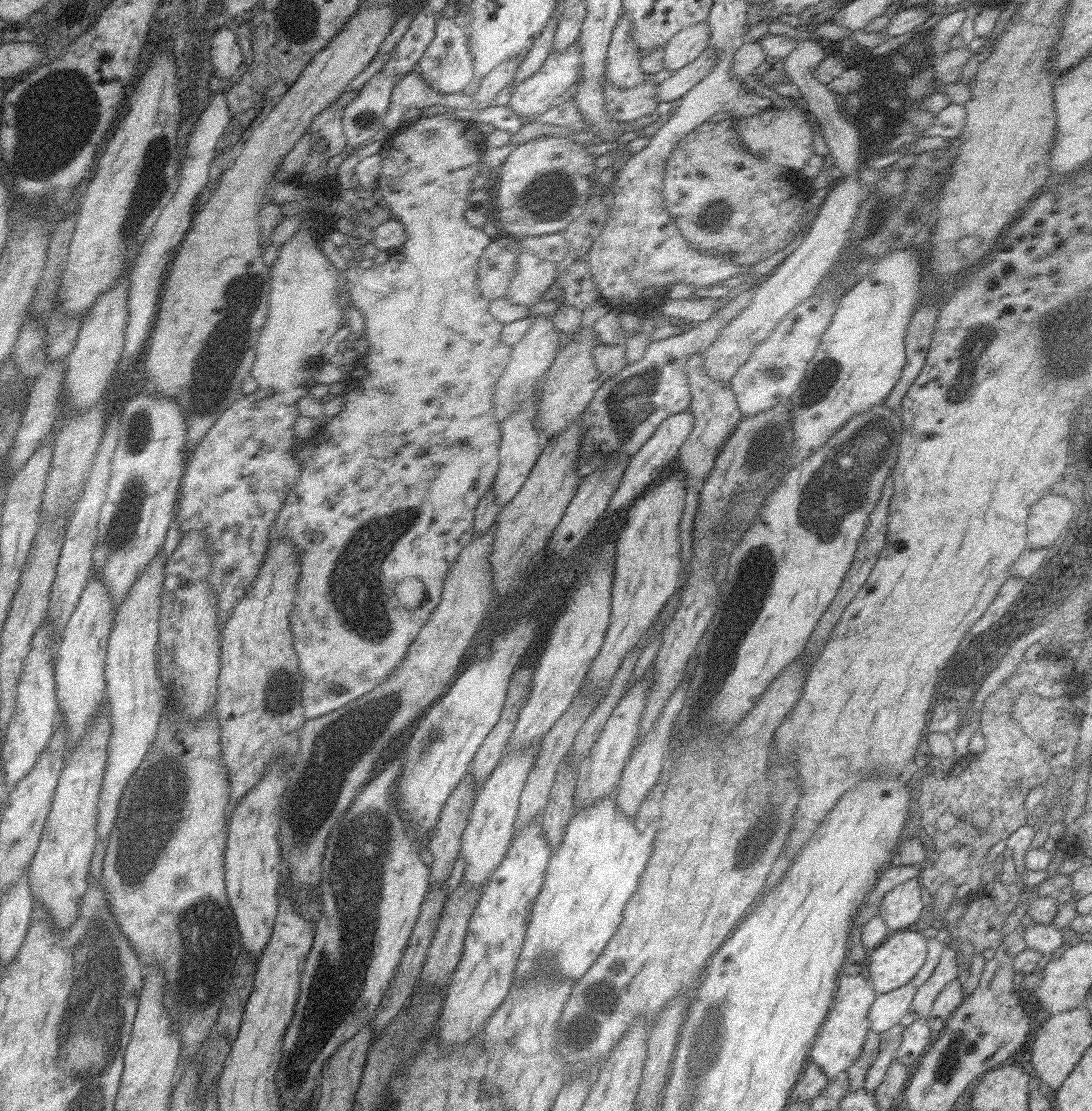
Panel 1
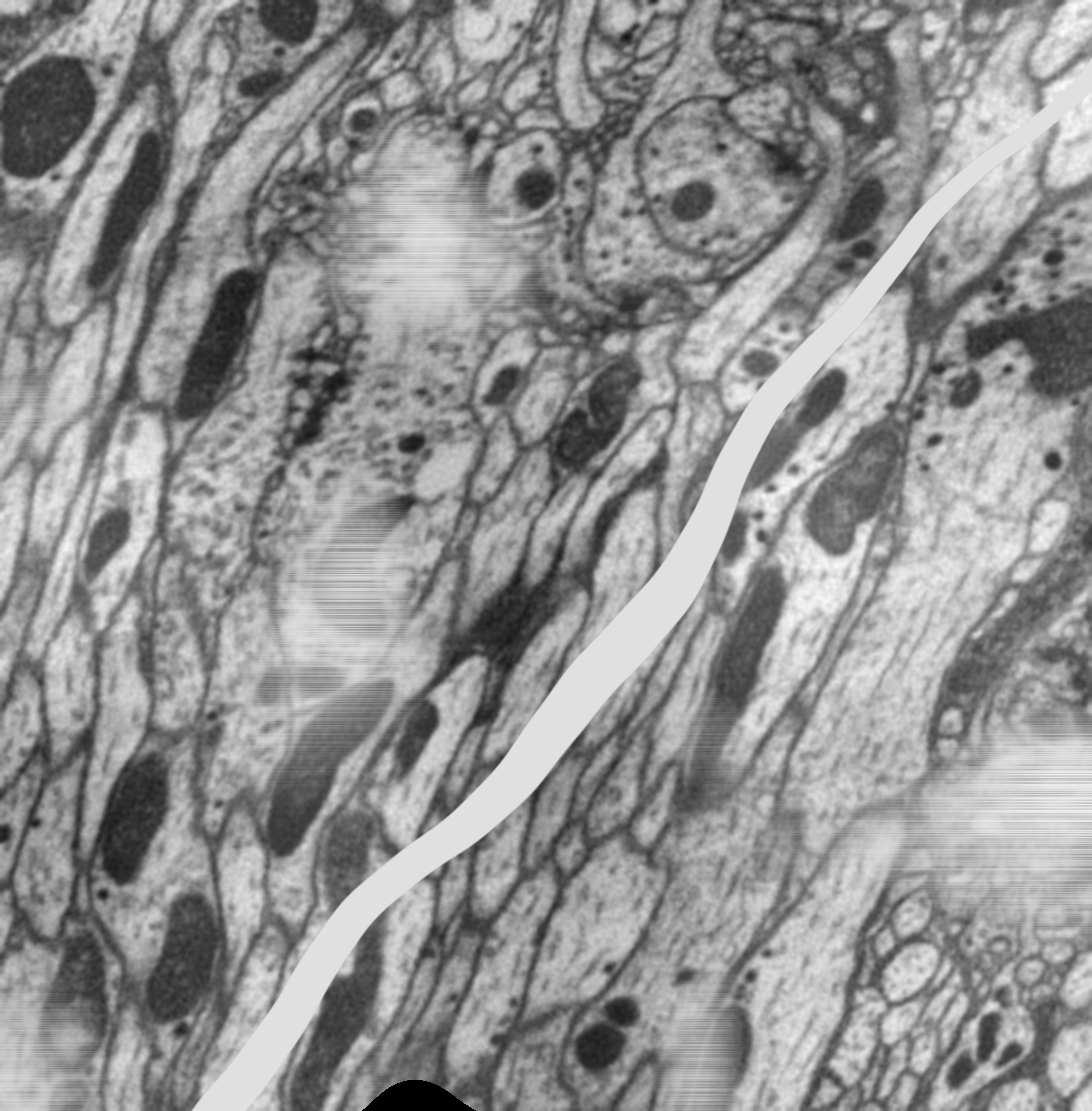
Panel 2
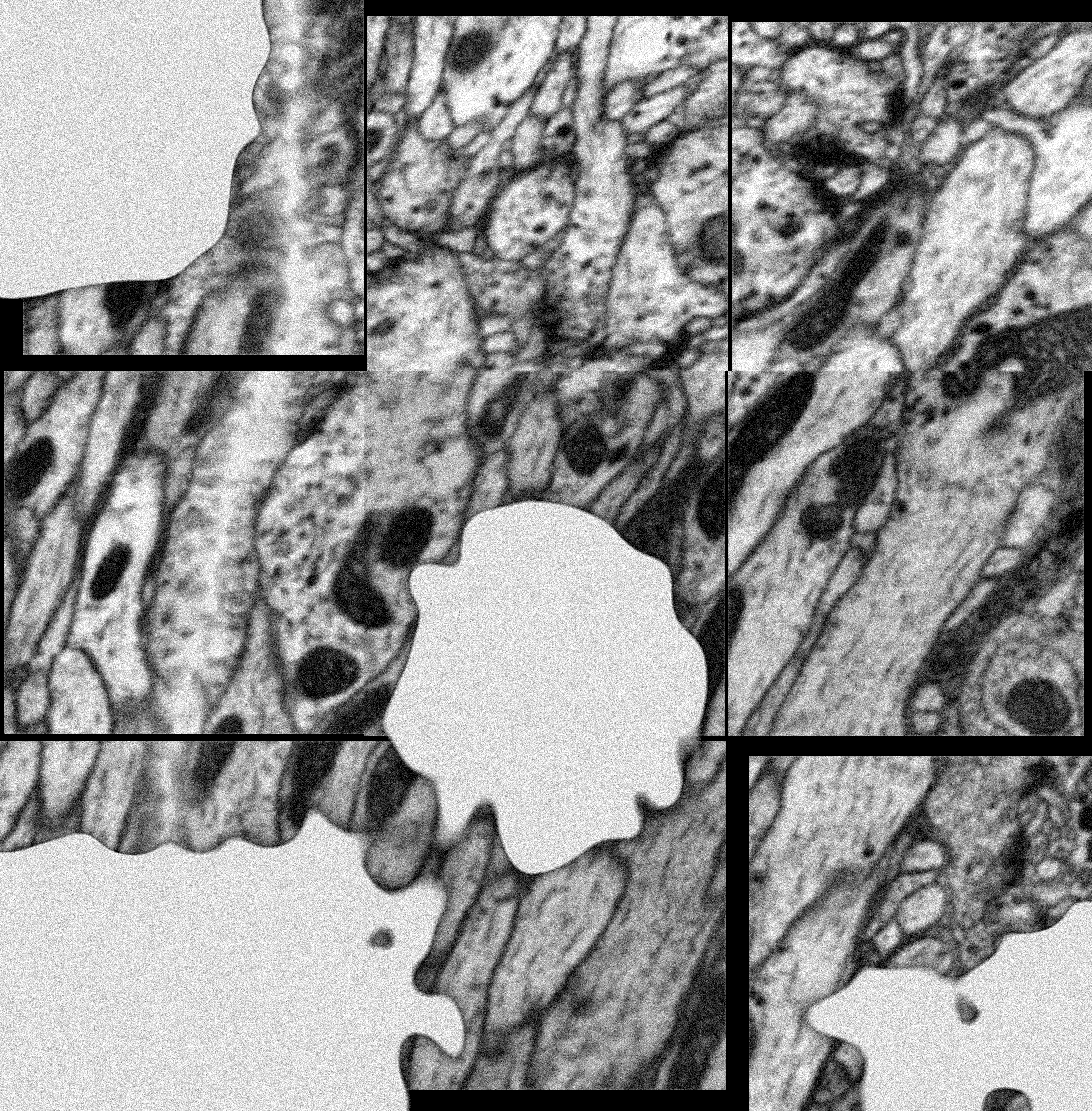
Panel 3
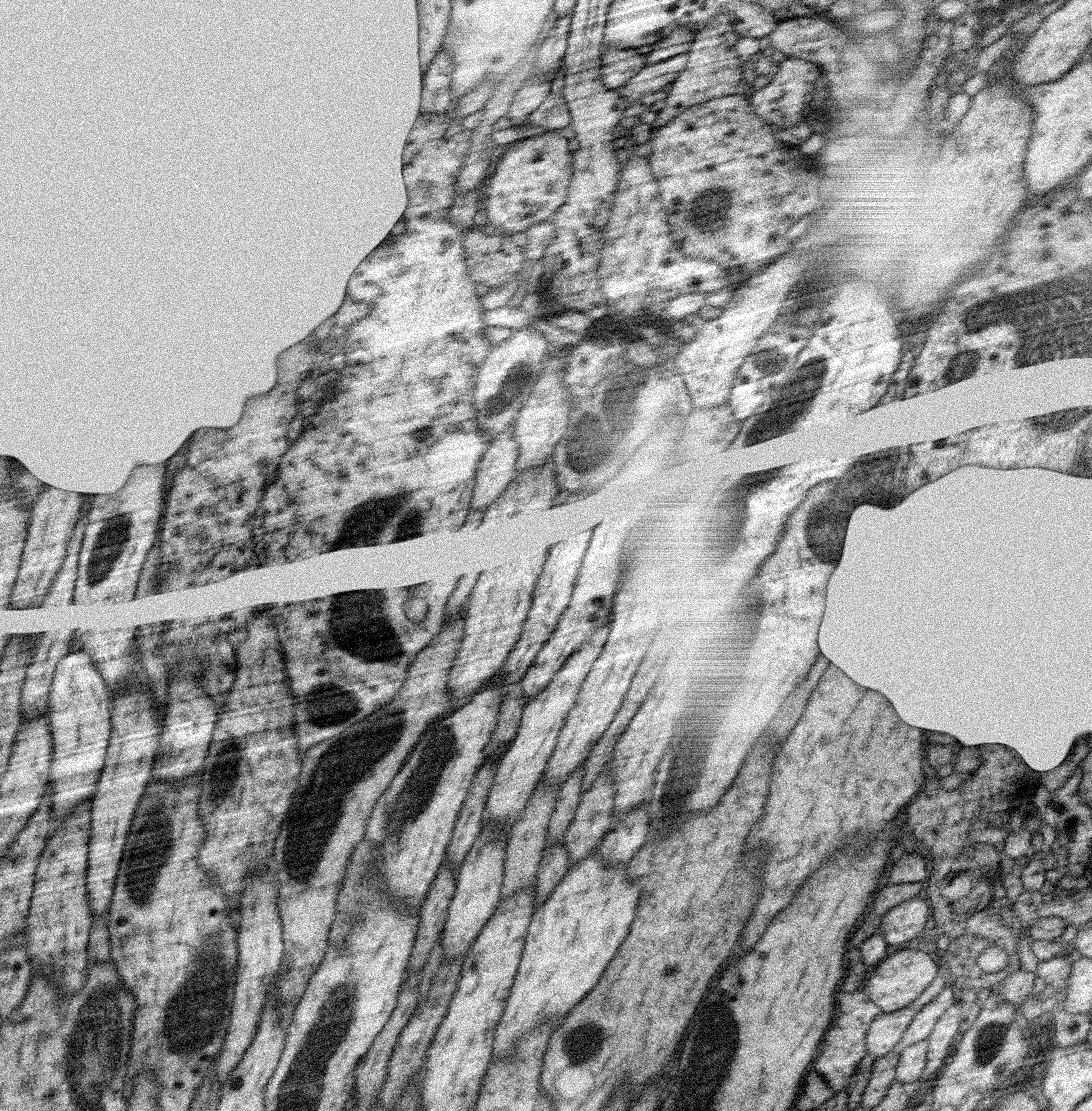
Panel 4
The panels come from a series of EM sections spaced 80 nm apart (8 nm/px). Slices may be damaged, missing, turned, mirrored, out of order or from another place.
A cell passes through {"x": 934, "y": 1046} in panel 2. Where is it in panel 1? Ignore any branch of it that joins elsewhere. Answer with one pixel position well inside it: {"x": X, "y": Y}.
{"x": 916, "y": 1039}

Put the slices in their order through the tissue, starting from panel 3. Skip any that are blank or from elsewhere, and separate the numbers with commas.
3, 4, 2, 1

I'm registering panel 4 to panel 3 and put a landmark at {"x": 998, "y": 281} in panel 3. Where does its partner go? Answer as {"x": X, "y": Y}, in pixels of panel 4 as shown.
{"x": 989, "y": 251}

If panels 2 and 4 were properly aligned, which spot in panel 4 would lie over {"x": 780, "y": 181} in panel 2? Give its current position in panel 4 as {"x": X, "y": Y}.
{"x": 796, "y": 180}

